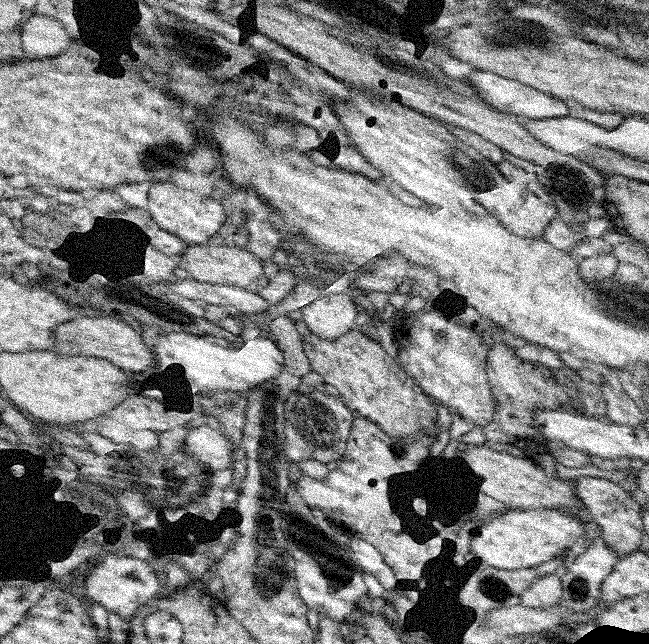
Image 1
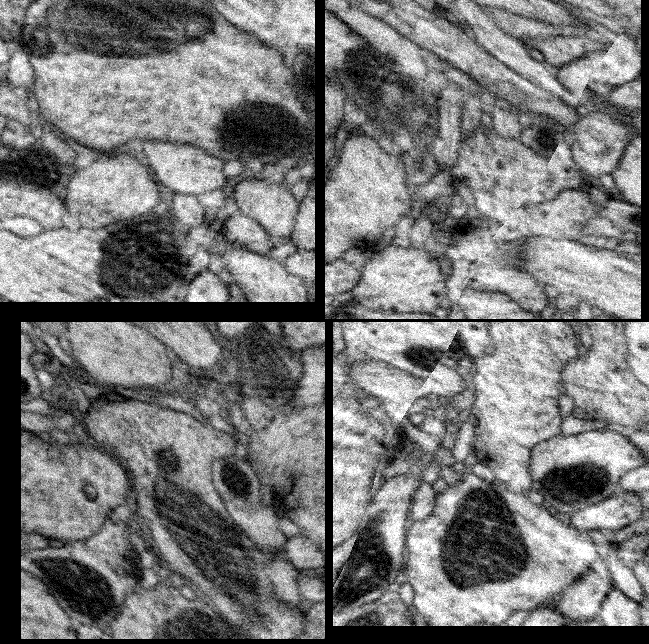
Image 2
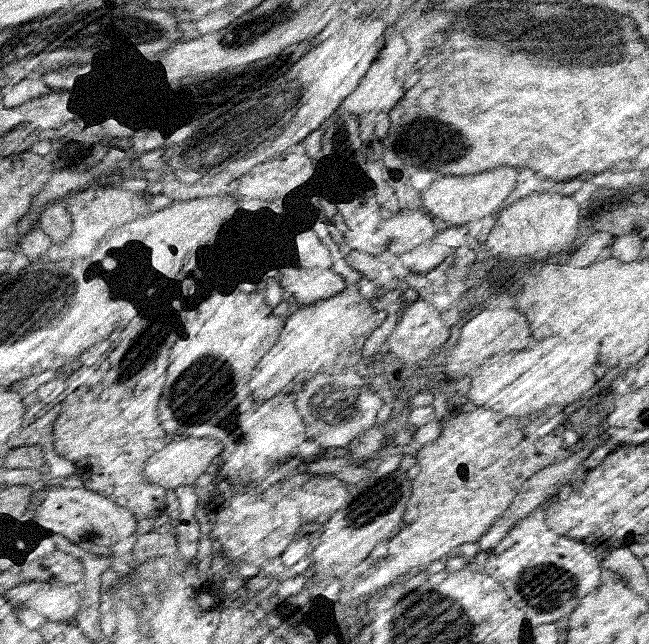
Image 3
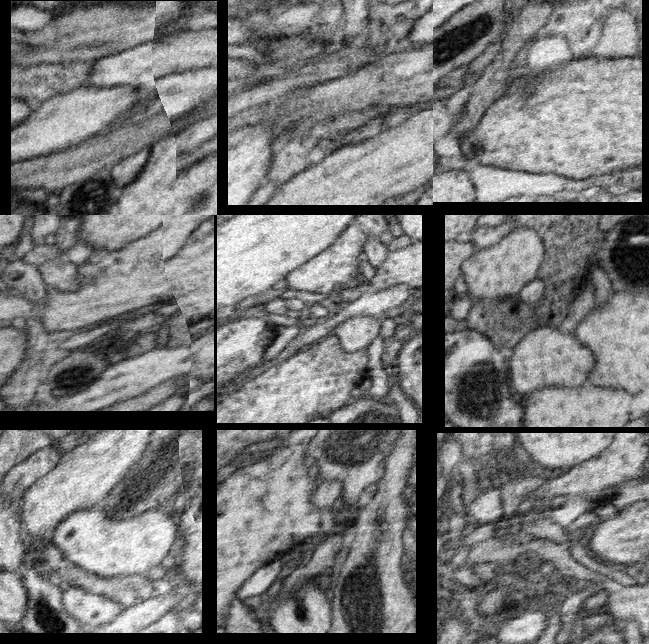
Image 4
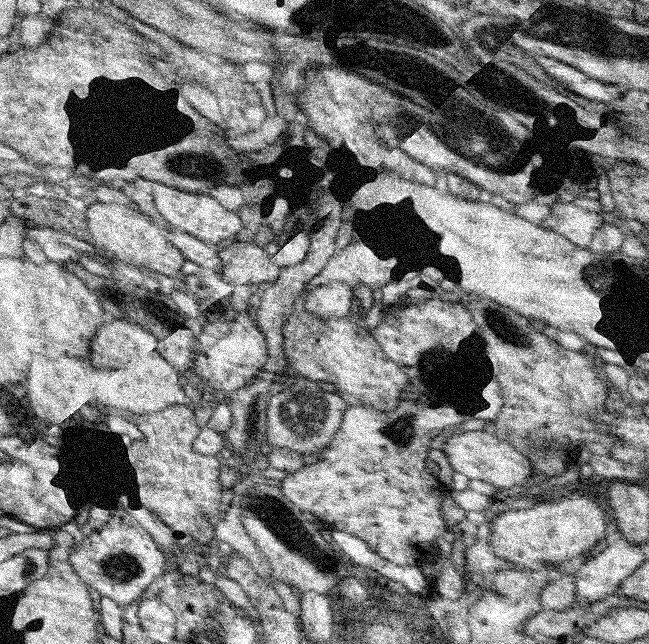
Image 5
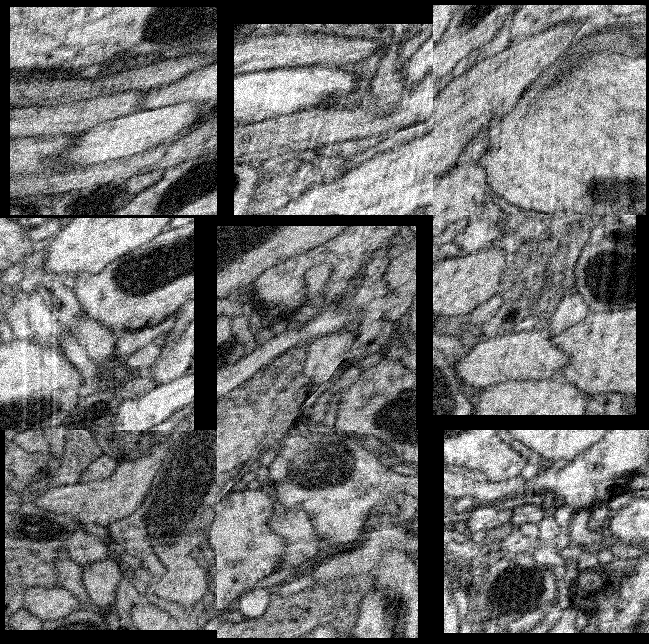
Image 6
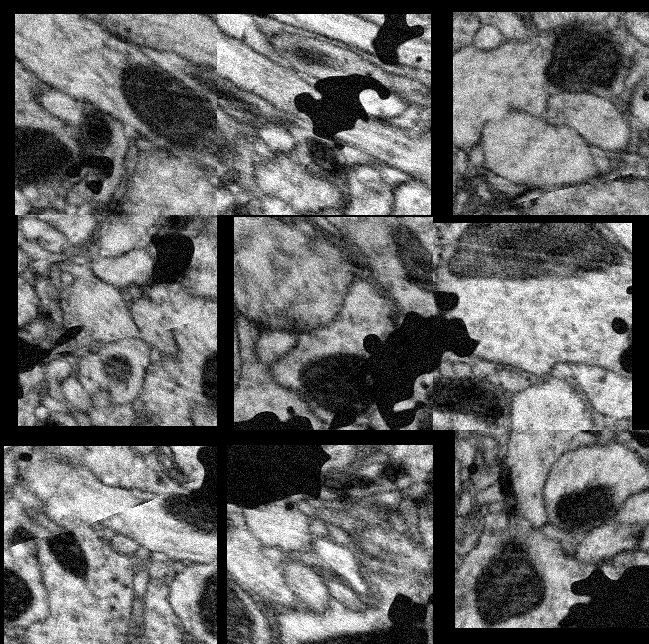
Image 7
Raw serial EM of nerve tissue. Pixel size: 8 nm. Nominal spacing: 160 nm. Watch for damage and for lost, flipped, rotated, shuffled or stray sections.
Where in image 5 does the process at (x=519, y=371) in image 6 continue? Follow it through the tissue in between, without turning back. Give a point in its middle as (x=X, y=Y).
(x=133, y=350)

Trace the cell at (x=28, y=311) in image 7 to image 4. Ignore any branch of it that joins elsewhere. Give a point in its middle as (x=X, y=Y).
(x=466, y=378)

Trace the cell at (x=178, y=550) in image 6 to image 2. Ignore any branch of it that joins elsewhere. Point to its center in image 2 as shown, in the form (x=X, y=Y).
(x=573, y=473)

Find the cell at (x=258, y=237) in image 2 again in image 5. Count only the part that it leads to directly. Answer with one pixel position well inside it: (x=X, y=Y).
(x=205, y=255)

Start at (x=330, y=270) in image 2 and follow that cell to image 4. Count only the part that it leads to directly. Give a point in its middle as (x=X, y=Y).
(x=355, y=333)

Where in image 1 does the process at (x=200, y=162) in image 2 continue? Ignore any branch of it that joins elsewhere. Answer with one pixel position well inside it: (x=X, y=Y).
(x=193, y=219)

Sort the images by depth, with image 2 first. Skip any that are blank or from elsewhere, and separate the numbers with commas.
2, 7, 3, 5, 1, 4, 6

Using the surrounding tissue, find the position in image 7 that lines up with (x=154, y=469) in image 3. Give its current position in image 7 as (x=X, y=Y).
(x=525, y=433)

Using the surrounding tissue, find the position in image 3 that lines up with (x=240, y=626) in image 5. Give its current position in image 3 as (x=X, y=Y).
(x=396, y=628)

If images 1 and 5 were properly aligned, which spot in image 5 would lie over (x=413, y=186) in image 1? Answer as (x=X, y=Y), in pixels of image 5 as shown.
(x=421, y=162)

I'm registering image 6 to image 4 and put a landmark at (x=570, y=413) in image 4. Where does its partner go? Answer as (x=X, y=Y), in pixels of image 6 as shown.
(x=524, y=397)

